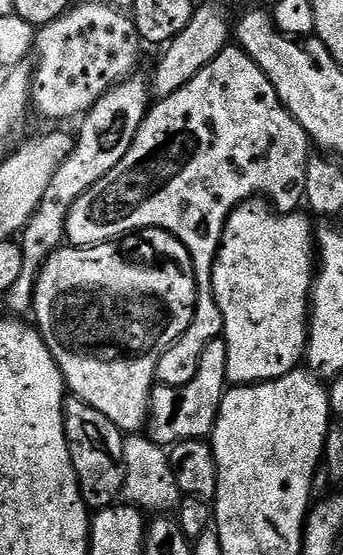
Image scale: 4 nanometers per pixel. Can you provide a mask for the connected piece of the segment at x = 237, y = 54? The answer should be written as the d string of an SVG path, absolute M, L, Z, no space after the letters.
M228 46L188 86L180 86L176 94L163 96L147 112L128 154L96 186L92 186L68 210L66 240L76 248L108 244L121 237L141 232L143 228L163 228L188 250L194 263L198 283L198 301L192 322L184 334L165 352L156 366L155 381L164 388L183 388L196 378L200 358L214 340L222 336L224 318L212 290L212 270L222 244L228 218L247 200L265 197L275 213L294 214L303 207L306 191L304 178L312 155L312 141L282 105L272 82L256 61L237 46Z

